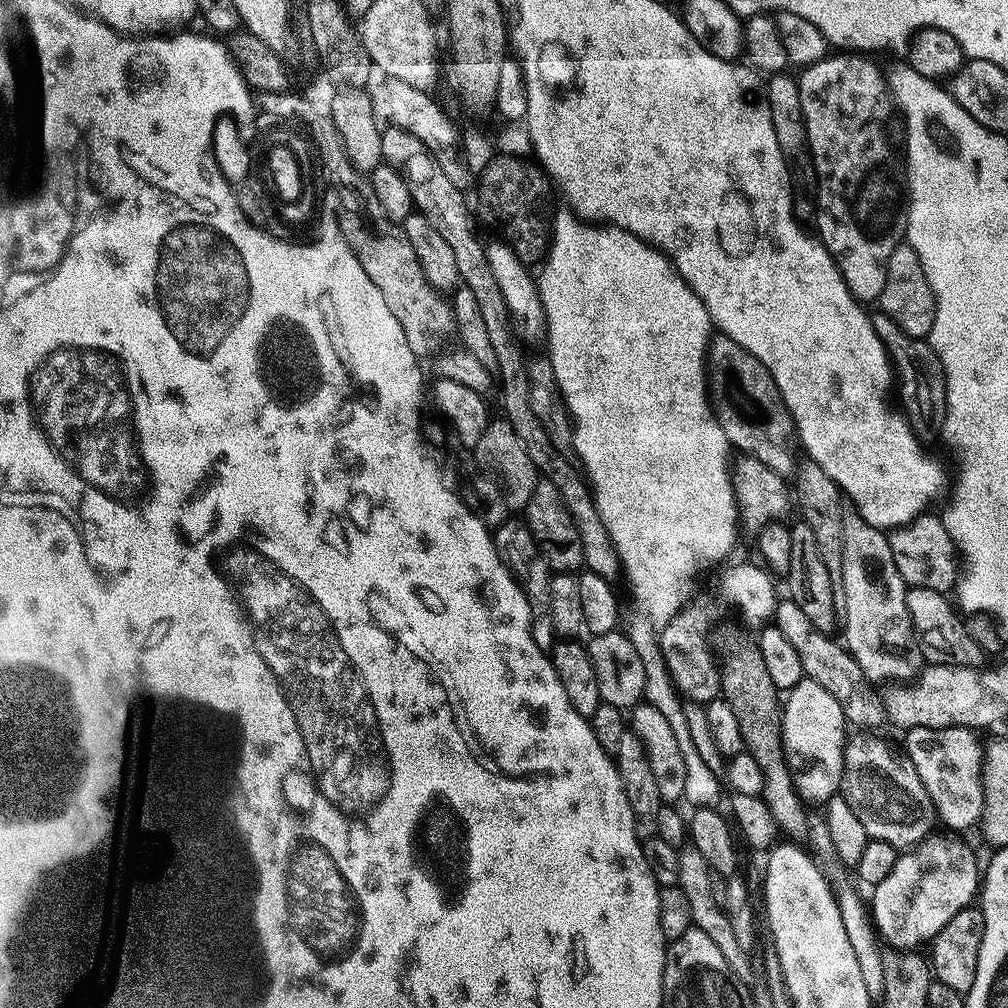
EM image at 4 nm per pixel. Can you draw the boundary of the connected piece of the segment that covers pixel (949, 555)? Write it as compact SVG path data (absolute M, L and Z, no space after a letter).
M928 515L915 516L908 524L901 524L899 528L889 531L887 538L890 542L890 550L894 554L894 564L898 566L898 574L902 574L909 588L929 588L948 594L955 589L962 572L961 565L958 563L958 549L946 530L943 519L939 515Z

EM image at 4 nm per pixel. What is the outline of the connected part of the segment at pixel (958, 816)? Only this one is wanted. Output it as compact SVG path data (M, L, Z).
M969 727L944 729L914 728L903 733L906 755L914 762L926 794L930 794L939 823L953 833L963 833L963 828L975 829L984 814L984 750L982 740Z

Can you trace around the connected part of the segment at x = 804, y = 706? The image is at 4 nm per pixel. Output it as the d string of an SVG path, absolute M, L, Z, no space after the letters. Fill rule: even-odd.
M807 678L798 686L787 689L782 704L780 733L784 743L784 757L792 772L796 793L805 805L827 805L831 796L837 795L844 773L844 746L846 743L846 708L830 694L830 690L818 686L818 682Z

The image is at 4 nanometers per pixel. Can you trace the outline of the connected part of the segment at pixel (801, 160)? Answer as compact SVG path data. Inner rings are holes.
M772 74L766 80L766 99L770 106L770 118L774 122L774 135L778 137L778 146L782 150L788 171L792 173L792 211L797 220L811 221L814 216L814 189L816 187L816 170L812 166L812 154L808 150L808 135L802 114L800 86L795 75Z

